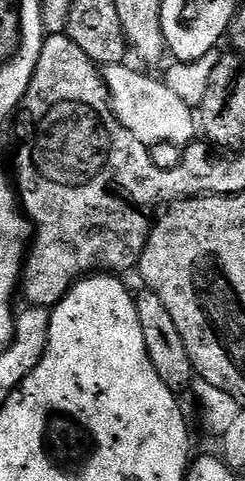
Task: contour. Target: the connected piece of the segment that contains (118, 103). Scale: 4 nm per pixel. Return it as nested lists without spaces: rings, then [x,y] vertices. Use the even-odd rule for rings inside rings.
[[[115,65],[104,71],[106,94],[110,96],[110,107],[129,131],[147,147],[161,143],[171,143],[178,148],[185,148],[196,135],[196,115],[187,103],[180,101],[172,89],[166,87],[161,78],[152,79],[133,71],[130,65]]]

